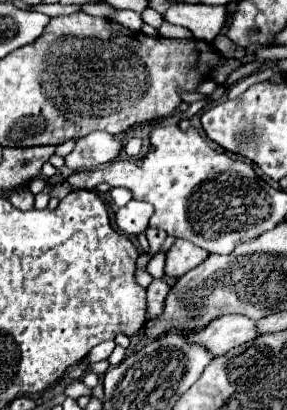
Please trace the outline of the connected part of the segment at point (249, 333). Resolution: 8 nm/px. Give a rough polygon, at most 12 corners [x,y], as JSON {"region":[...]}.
{"region":[[217,318],[207,328],[187,334],[213,354],[257,338],[255,320]]}

